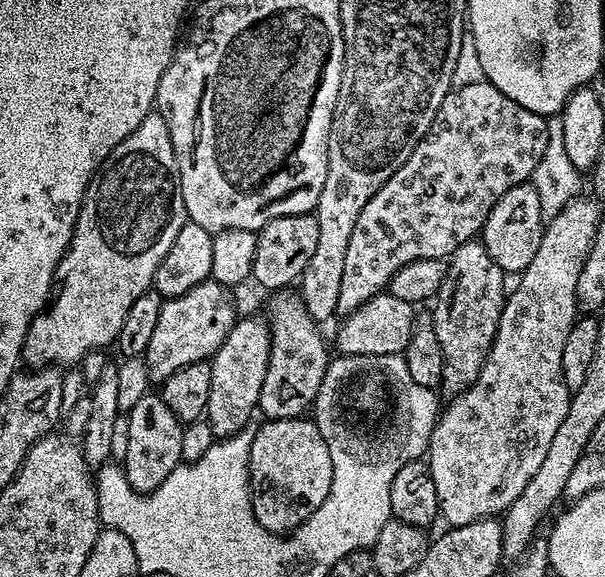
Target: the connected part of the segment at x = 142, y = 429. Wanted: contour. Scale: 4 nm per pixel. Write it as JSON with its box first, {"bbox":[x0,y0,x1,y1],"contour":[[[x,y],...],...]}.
{"bbox":[122,392,184,494],"contour":[[[156,392],[142,396],[142,400],[138,400],[138,404],[134,404],[134,408],[127,411],[126,417],[130,424],[130,440],[126,444],[122,459],[124,475],[138,493],[149,494],[180,465],[184,426],[178,416],[174,416],[174,412],[166,408],[166,404]]]}

